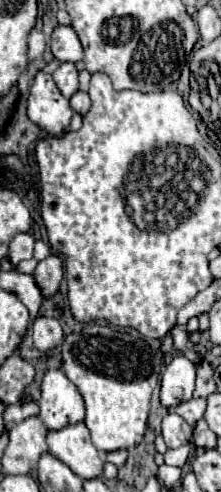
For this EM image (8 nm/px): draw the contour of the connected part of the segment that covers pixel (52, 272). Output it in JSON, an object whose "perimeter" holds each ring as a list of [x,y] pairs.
{"perimeter":[[[51,253],[43,261],[39,261],[39,265],[33,271],[33,275],[35,275],[37,285],[43,291],[43,297],[45,299],[53,297],[57,293],[57,289],[59,289],[61,279],[63,279],[63,261],[61,261],[61,257]]]}

